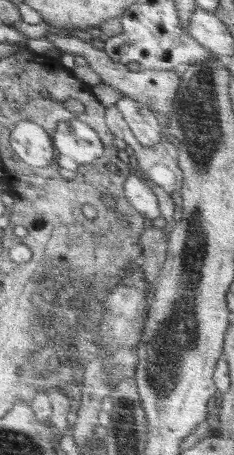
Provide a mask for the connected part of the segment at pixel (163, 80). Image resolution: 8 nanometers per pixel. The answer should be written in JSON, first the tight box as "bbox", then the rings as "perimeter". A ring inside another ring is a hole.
{"bbox":[44,30,182,125],"perimeter":[[[55,30],[54,33],[46,33],[44,38],[48,39],[57,49],[63,53],[72,53],[74,56],[81,55],[87,61],[88,67],[100,75],[102,83],[110,84],[123,95],[131,97],[134,101],[145,105],[155,111],[165,125],[170,117],[173,101],[181,80],[182,69],[160,70],[153,69],[131,71],[126,65],[115,62],[106,55],[103,49],[94,48],[85,34],[63,35]]]}

